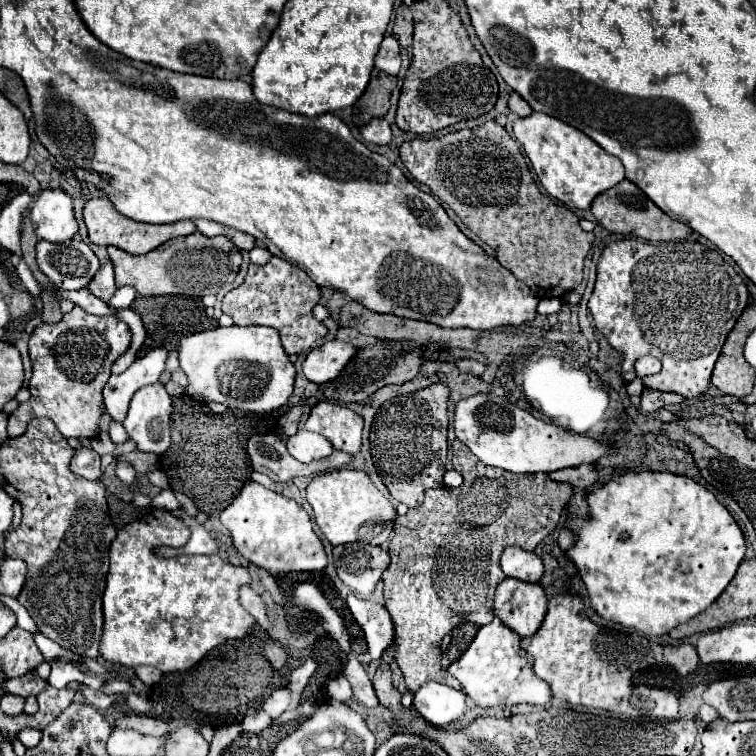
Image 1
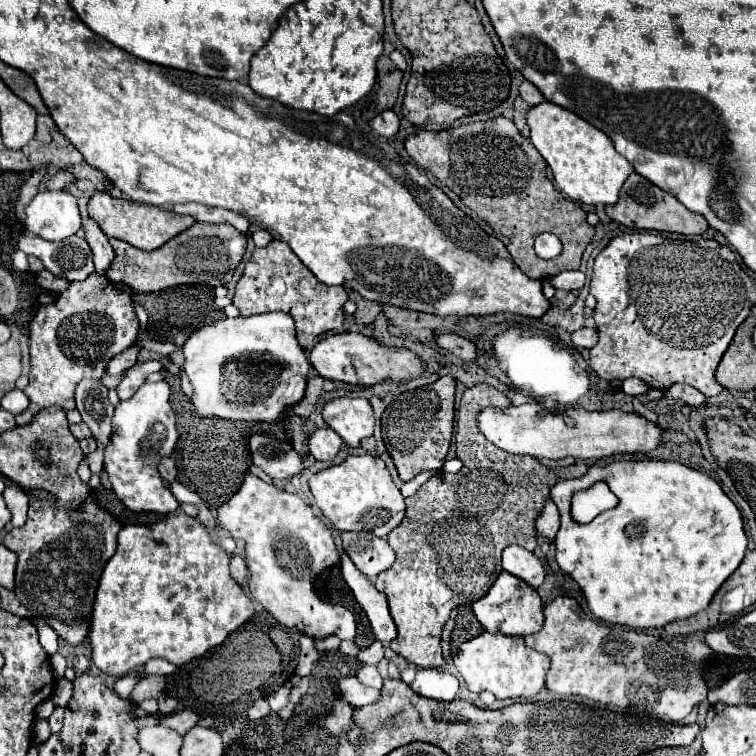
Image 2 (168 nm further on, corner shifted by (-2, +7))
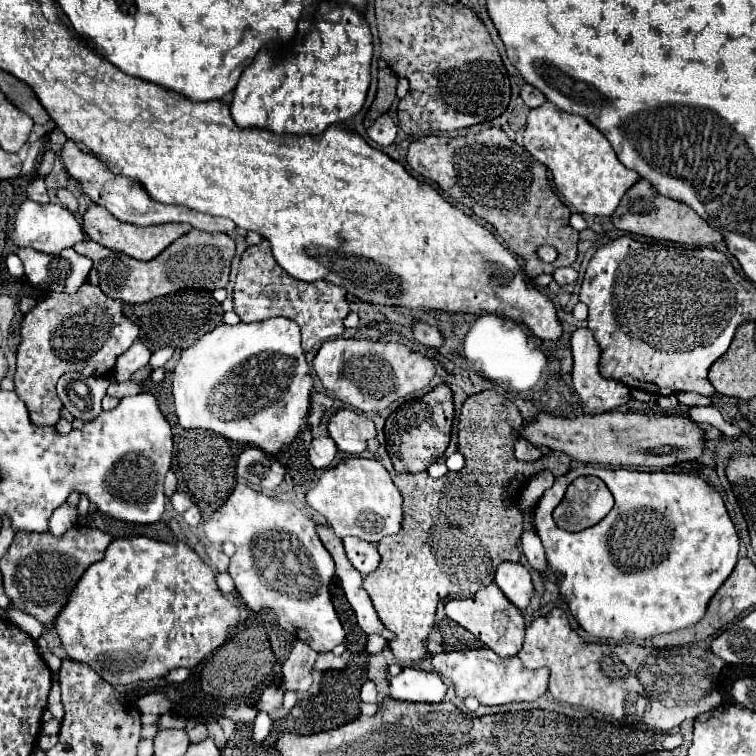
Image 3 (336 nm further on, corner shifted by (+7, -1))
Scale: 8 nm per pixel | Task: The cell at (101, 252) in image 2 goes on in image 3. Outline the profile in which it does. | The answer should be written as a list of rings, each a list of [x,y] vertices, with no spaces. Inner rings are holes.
[[[58,188],[56,194],[58,194],[58,198],[60,198],[60,204],[64,204],[64,206],[78,218],[78,222],[80,222],[80,226],[82,226],[82,214],[80,214],[80,208],[78,208],[78,200],[72,196],[72,192],[66,190],[66,188]]]

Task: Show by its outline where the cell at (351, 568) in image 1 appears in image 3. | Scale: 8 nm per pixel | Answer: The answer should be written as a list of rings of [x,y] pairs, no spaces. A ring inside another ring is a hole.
[[[346,536],[344,540],[344,550],[346,550],[346,556],[350,560],[350,564],[362,574],[362,576],[368,576],[370,572],[374,572],[380,564],[380,554],[376,550],[374,544],[370,542],[364,542],[356,536]]]

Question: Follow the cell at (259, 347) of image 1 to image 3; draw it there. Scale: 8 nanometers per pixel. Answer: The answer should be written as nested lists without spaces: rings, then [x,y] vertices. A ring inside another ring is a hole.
[[[268,318],[256,324],[222,324],[186,350],[174,368],[172,394],[176,402],[176,416],[180,426],[204,428],[210,422],[224,418],[224,436],[234,442],[246,442],[256,448],[262,448],[268,454],[278,454],[284,446],[292,444],[296,434],[310,428],[306,424],[308,406],[310,406],[312,378],[304,352],[300,346],[300,328],[288,318]]]

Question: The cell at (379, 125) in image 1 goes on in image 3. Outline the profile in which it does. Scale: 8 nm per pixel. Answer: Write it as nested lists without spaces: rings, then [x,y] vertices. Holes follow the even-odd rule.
[[[382,114],[382,116],[380,116],[378,120],[374,120],[372,126],[368,128],[368,136],[370,136],[376,144],[380,144],[380,146],[392,144],[394,138],[396,138],[396,132],[398,132],[398,128],[396,128],[396,124],[392,122],[392,118],[390,118],[388,114]]]

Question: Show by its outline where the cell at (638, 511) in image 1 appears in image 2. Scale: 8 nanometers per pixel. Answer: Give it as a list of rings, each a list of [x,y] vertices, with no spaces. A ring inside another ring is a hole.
[[[619,460],[619,462],[611,462],[603,468],[601,466],[591,466],[589,472],[581,478],[557,482],[551,490],[551,498],[557,504],[559,514],[561,514],[561,528],[559,528],[559,532],[553,540],[555,542],[555,560],[557,560],[559,568],[563,572],[567,572],[579,584],[579,588],[583,590],[583,594],[587,598],[589,610],[595,616],[599,616],[603,622],[609,622],[609,624],[621,624],[621,626],[631,626],[631,628],[663,628],[673,620],[683,620],[683,618],[689,618],[689,616],[705,610],[709,606],[713,594],[719,590],[719,586],[737,570],[737,566],[741,564],[741,560],[745,556],[745,550],[747,550],[747,536],[745,536],[743,520],[741,520],[741,514],[739,514],[737,506],[729,500],[729,496],[723,492],[723,488],[713,478],[709,478],[701,470],[683,466],[679,462],[667,462],[667,460],[629,460],[629,462],[625,462],[625,460]],[[597,480],[605,480],[609,484],[611,492],[619,498],[619,504],[613,510],[607,510],[603,516],[597,516],[589,524],[573,522],[573,518],[569,514],[573,492],[575,490],[585,490],[591,484],[595,484]]]

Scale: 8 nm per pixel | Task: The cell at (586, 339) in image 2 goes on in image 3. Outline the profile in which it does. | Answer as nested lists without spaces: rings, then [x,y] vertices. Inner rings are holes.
[[[578,328],[572,338],[570,338],[570,346],[572,346],[572,358],[574,358],[574,368],[572,368],[572,380],[574,380],[574,388],[582,400],[582,408],[586,414],[604,414],[608,410],[614,410],[618,406],[628,404],[630,400],[630,388],[624,386],[622,382],[614,382],[614,380],[606,380],[600,376],[598,372],[598,358],[600,358],[600,348],[592,336],[592,332],[588,328]]]

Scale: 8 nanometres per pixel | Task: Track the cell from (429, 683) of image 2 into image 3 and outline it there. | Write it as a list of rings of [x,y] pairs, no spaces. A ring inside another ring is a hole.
[[[408,666],[390,680],[390,696],[406,702],[442,702],[446,684],[434,672]]]

